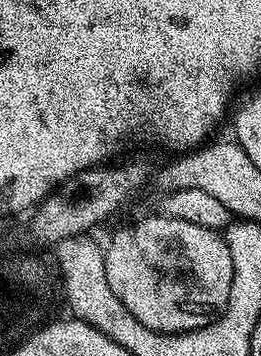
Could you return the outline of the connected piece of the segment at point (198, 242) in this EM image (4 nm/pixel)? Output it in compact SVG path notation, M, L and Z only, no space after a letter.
M154 216L117 230L111 242L106 242L103 254L105 279L109 279L113 295L117 295L117 299L129 307L133 319L145 323L145 327L162 333L187 333L190 329L204 329L218 318L229 299L233 283L233 259L229 255L229 247L214 229L172 217Z

